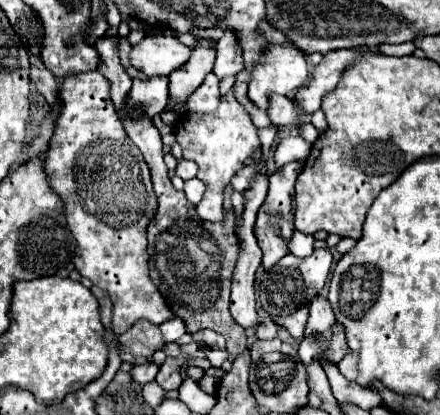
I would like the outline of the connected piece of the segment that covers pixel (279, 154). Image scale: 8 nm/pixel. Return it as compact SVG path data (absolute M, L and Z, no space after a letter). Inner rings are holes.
M284 136L276 146L274 160L278 166L284 166L288 162L306 162L310 150L312 144L302 136Z

